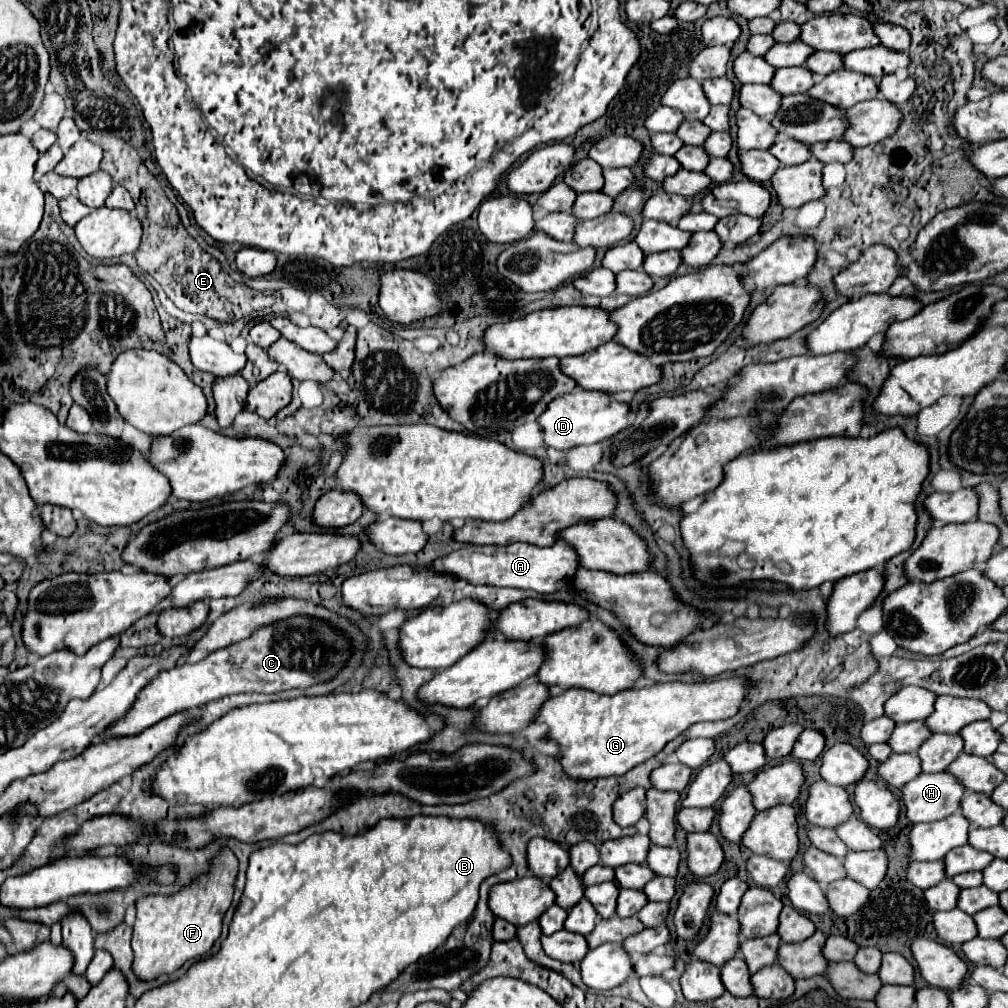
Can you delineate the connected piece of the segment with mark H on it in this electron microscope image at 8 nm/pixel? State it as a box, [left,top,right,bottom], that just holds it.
[901,771,965,823]

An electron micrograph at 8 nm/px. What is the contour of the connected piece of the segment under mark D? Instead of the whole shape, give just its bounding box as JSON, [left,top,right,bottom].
[537,387,629,451]

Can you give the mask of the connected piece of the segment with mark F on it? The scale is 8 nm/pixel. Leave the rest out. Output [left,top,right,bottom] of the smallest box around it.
[133,849,237,981]

